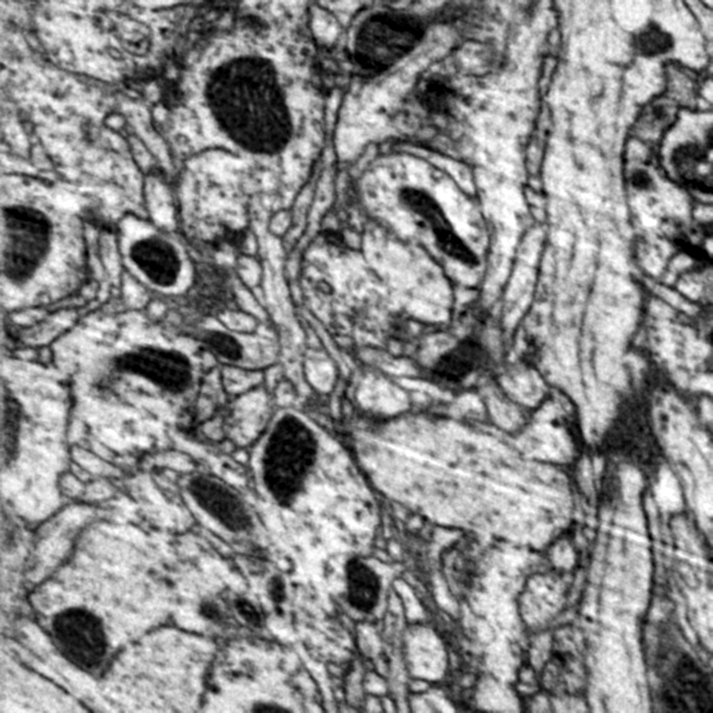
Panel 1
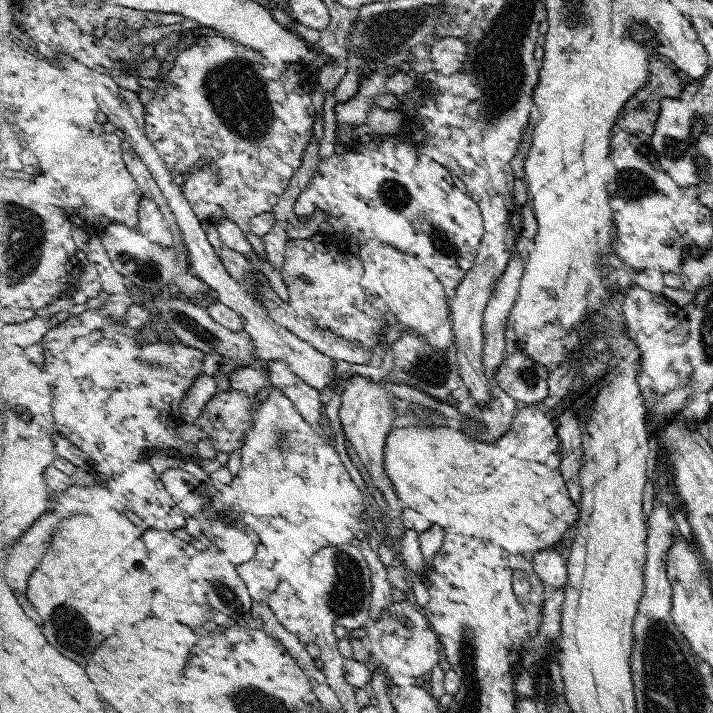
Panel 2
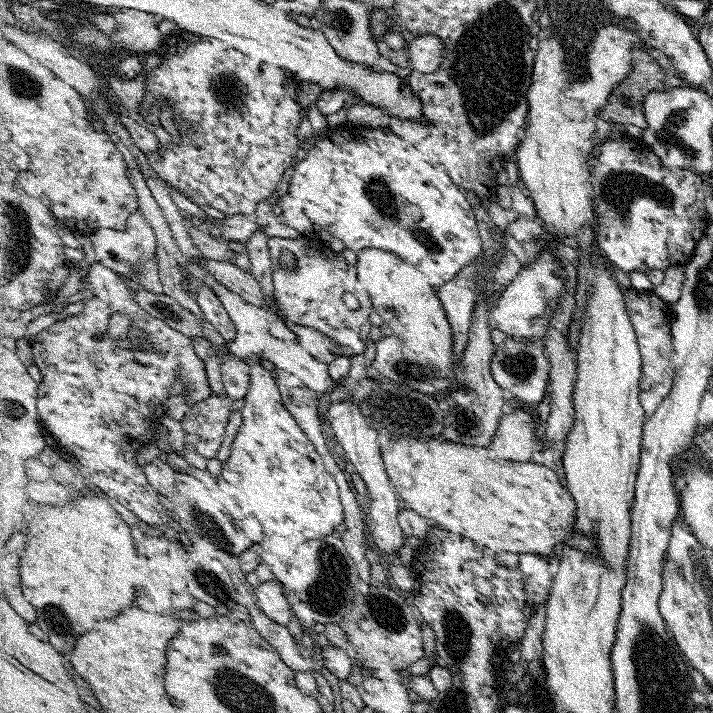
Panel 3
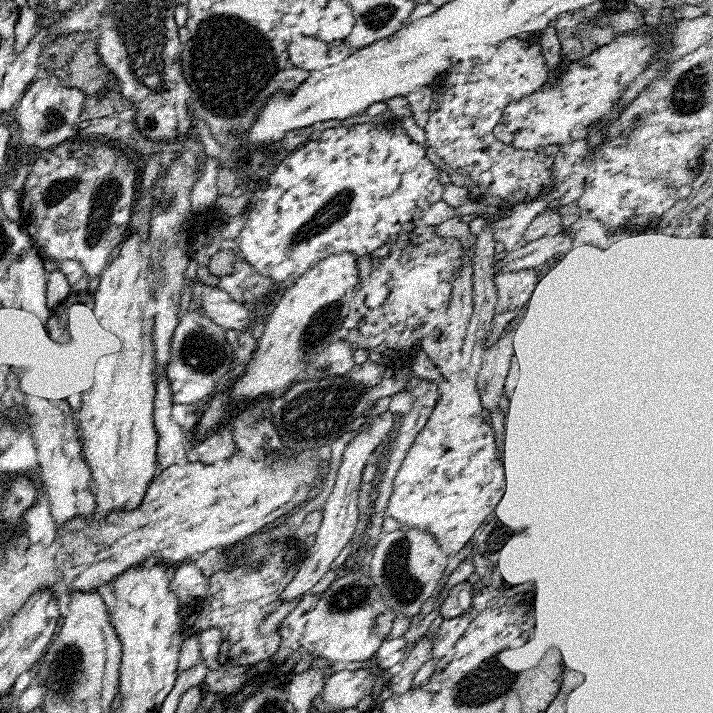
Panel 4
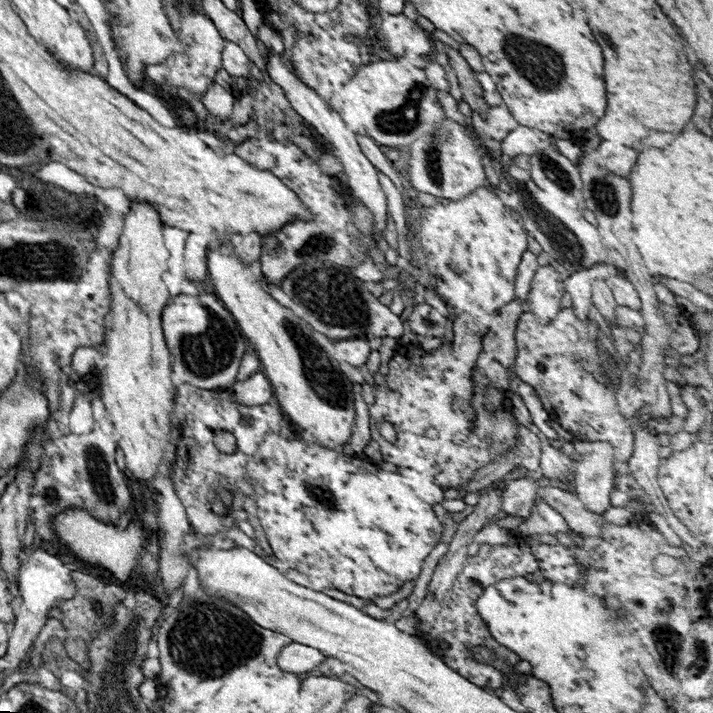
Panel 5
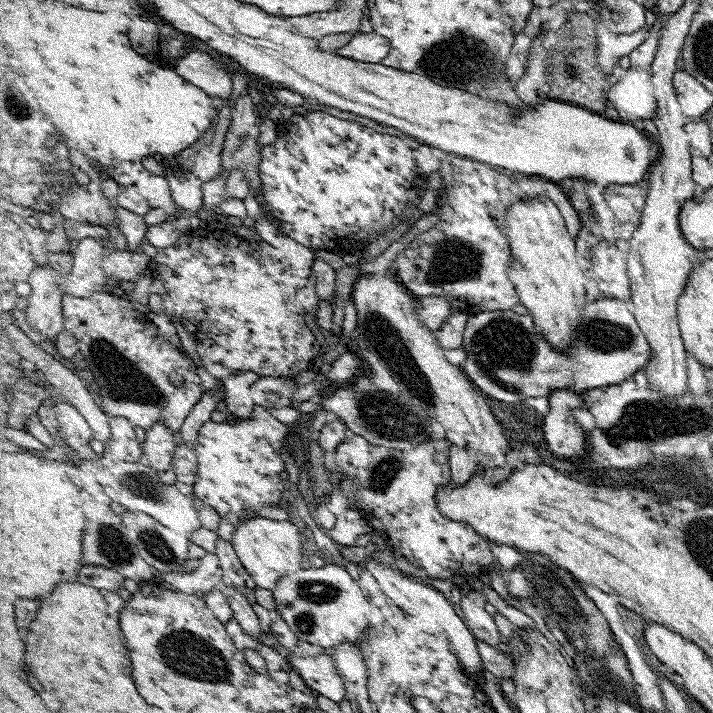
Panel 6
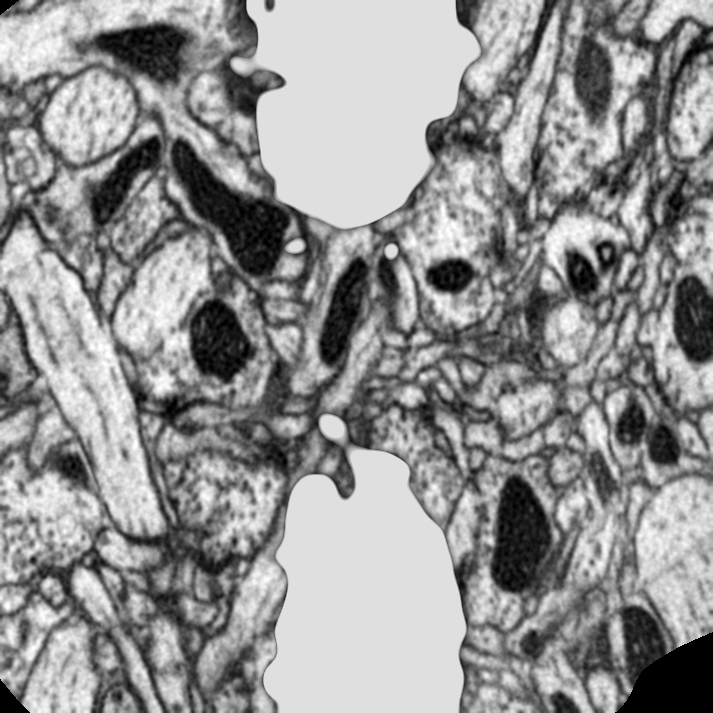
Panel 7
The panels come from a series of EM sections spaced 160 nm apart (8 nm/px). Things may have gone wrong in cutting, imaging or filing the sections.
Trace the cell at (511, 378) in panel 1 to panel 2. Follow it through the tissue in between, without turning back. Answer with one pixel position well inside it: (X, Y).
(528, 382)

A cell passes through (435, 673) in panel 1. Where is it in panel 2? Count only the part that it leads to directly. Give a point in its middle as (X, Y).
(403, 639)

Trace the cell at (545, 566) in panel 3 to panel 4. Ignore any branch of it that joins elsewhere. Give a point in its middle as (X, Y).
(188, 584)

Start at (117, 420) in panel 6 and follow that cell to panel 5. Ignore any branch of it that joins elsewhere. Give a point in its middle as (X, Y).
(577, 283)

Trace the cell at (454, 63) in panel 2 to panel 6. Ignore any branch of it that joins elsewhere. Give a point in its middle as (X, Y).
(372, 48)

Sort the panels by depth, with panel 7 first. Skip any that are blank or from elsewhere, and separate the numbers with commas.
7, 6, 5, 4, 3, 2, 1

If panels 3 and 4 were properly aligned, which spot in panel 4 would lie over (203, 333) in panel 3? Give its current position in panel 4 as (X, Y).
(509, 333)

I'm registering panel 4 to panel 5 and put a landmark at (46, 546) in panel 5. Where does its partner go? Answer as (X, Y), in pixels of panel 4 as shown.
(65, 138)

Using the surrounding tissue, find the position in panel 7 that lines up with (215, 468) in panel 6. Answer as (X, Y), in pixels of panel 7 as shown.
(531, 402)

